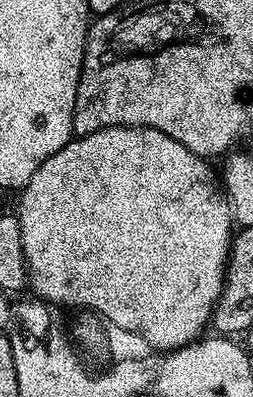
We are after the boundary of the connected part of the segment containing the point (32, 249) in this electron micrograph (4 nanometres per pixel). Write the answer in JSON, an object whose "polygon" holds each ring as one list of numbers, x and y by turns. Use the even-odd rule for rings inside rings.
{"polygon":[[115,125,87,133,85,137,73,136,71,141,62,147,30,179,24,184,20,197,20,238,24,252,24,267,26,281,39,300,49,306,77,305,80,311,95,311,102,314,110,323,118,323,126,331,136,334,137,338,152,344,156,351,171,351,181,349,184,345,191,345,209,328,212,320,212,311,216,308,216,301,224,289,224,275,228,264,228,251,234,236,234,222,232,208,228,205,228,198,222,188,221,182,212,174,207,160,194,151,182,147,178,139,170,139,157,129,142,127,141,125]]}

